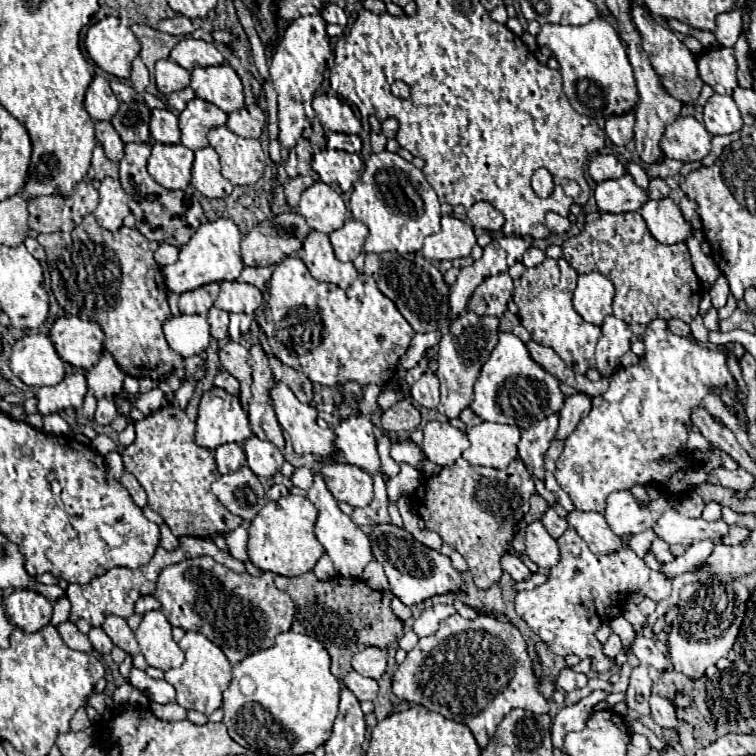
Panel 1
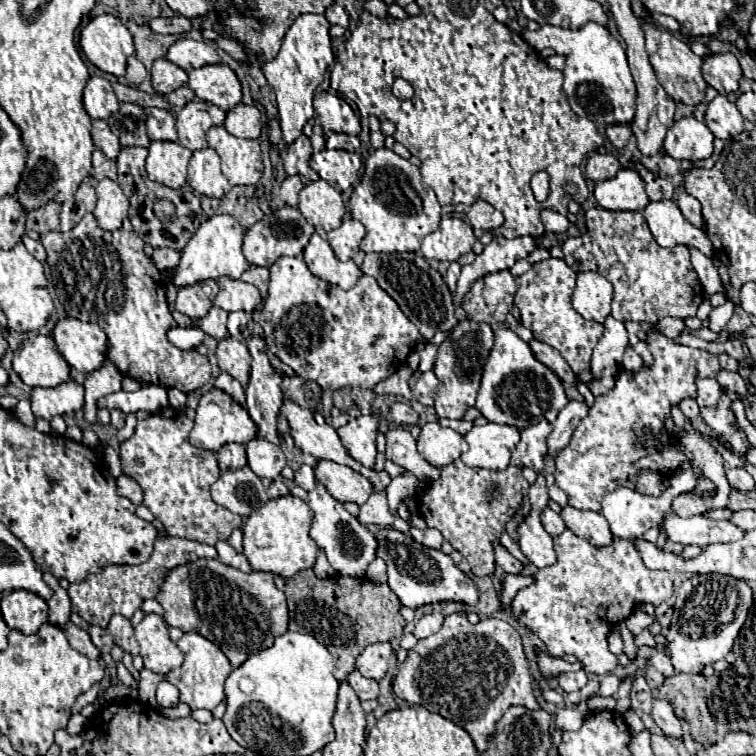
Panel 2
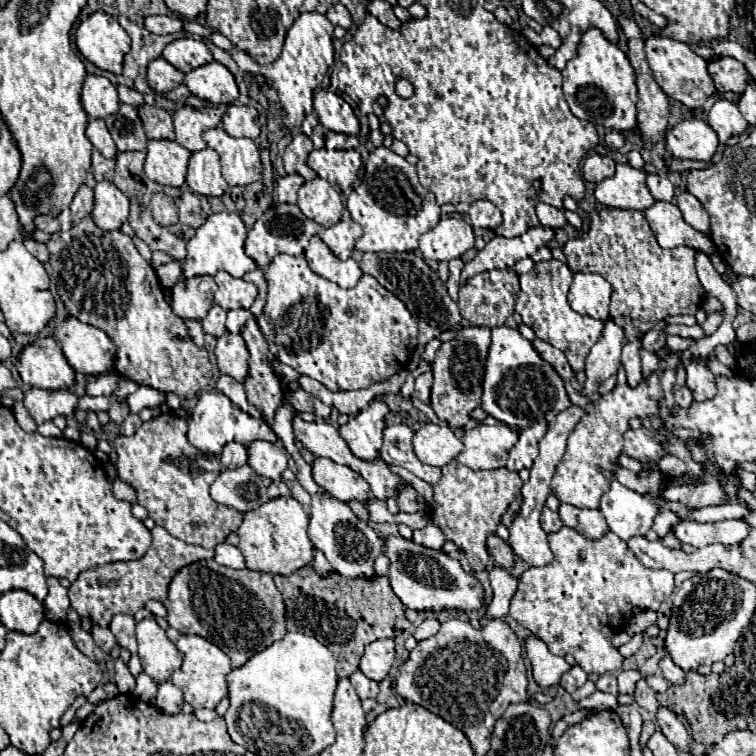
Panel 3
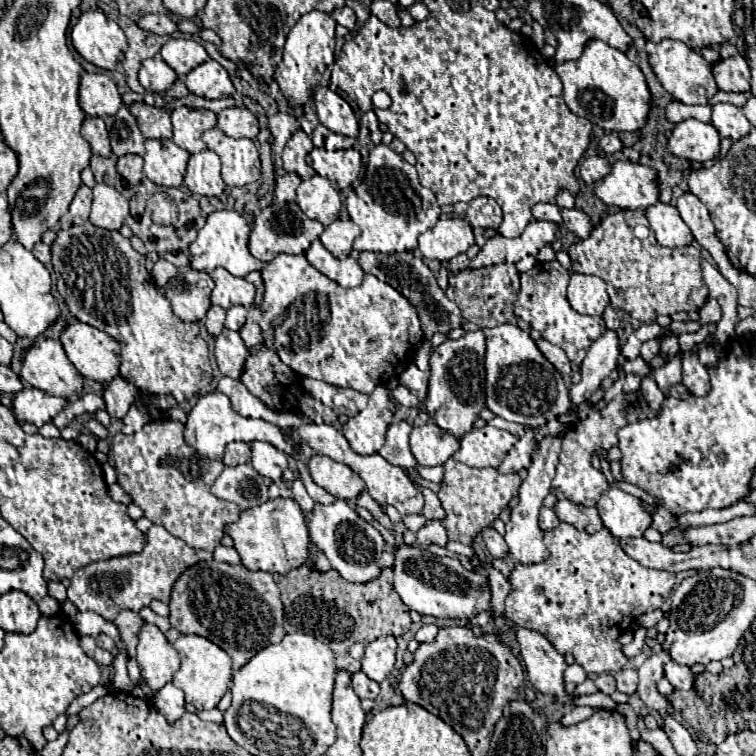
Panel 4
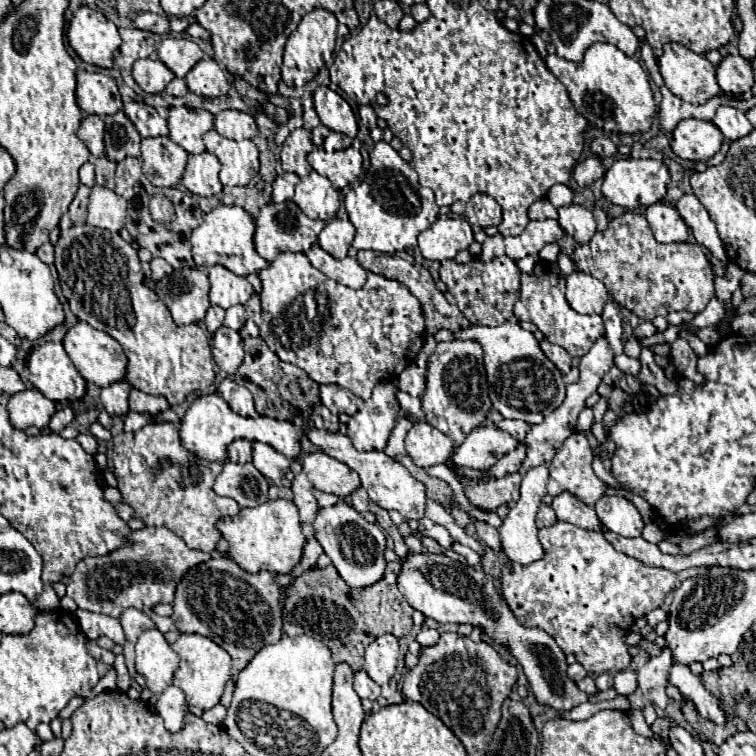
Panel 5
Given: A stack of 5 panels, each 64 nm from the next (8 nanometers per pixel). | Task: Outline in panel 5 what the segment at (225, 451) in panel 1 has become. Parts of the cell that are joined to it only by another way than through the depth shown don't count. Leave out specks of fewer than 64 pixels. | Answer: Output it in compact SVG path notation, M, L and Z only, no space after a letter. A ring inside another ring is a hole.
M234 440L228 446L228 460L230 462L252 462L252 442L250 440Z

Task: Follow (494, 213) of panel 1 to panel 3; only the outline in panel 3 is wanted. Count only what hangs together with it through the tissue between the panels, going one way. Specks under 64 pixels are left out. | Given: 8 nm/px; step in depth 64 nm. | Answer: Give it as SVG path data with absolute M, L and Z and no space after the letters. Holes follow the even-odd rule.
M476 200L470 204L468 220L474 228L494 230L502 222L502 212L490 200Z

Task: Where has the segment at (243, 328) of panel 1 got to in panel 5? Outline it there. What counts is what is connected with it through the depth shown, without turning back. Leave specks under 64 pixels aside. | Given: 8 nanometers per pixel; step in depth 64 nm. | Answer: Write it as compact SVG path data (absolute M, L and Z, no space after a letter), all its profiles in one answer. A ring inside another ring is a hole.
M236 304L232 308L226 310L226 318L224 318L224 326L232 328L232 330L240 330L246 322L246 310L242 304Z

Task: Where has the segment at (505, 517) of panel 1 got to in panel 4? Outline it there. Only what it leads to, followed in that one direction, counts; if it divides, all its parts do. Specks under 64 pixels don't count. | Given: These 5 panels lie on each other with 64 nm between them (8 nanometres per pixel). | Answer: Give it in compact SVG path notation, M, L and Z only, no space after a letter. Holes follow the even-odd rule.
M454 458L444 464L444 470L446 474L442 480L442 490L438 492L442 508L446 510L446 520L442 524L448 530L450 540L458 540L470 546L474 536L480 534L482 528L492 526L492 522L498 518L500 510L508 506L512 496L518 496L522 478L518 474L498 474L494 468L470 468L456 462Z

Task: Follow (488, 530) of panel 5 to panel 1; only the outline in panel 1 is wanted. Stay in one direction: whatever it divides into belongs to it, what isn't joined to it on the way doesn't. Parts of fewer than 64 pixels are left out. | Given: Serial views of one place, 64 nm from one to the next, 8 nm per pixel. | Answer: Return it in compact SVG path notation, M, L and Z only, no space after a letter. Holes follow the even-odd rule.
M506 552L502 558L500 558L500 564L502 564L502 570L506 570L514 580L526 580L530 578L530 570L524 566L524 562L516 556L516 554L510 554Z

